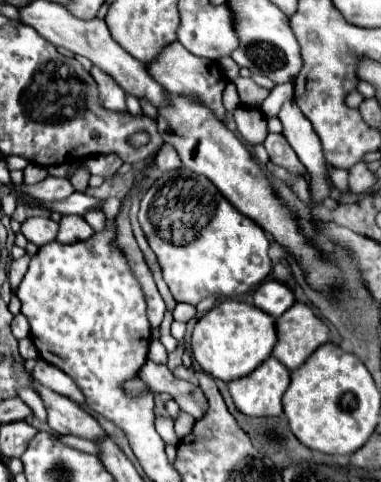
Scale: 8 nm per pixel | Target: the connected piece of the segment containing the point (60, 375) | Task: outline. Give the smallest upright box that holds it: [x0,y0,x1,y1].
[33,359,85,405]

